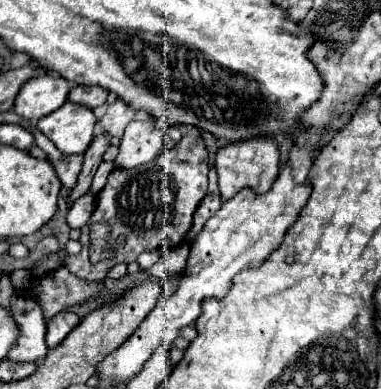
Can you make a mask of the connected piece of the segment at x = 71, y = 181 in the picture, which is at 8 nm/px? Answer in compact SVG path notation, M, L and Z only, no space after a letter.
M30 127L30 131L34 133L34 139L36 139L36 145L42 147L46 153L48 153L48 161L52 163L62 187L66 191L72 191L78 183L78 175L82 171L82 163L84 163L84 155L64 155L62 151L58 151L54 147L54 143L42 135L36 127Z

